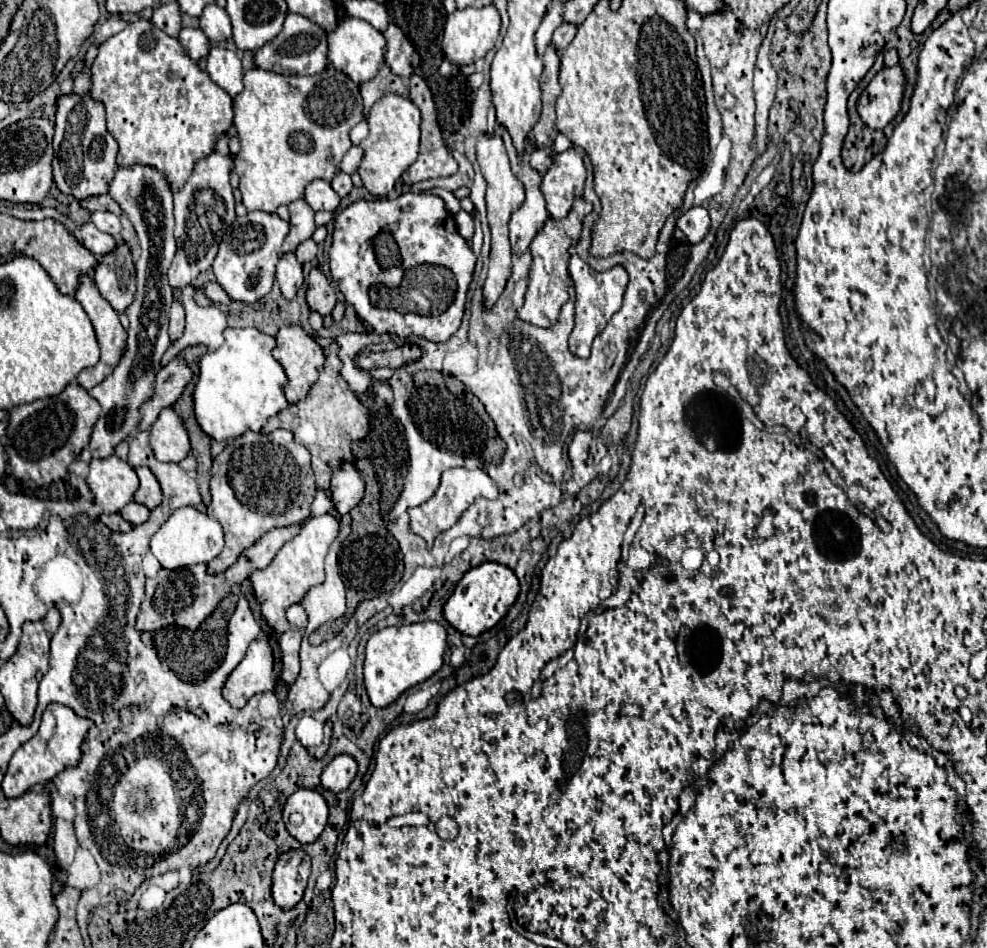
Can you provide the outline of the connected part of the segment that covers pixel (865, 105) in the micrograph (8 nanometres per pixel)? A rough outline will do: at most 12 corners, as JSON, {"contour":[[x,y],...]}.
{"contour":[[882,68],[858,98],[868,128],[900,110],[904,72]]}

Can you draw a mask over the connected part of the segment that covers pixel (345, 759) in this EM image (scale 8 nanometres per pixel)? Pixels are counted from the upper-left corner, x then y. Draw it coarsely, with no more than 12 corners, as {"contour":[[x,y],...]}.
{"contour":[[338,754],[322,772],[322,788],[342,792],[350,786],[358,764]]}

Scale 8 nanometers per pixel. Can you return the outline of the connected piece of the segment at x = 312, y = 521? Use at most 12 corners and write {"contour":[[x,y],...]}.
{"contour":[[308,518],[264,570],[250,576],[278,634],[286,608],[324,580],[340,522]]}

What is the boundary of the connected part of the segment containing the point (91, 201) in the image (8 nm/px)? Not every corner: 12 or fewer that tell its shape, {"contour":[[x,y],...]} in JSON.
{"contour":[[108,194],[80,200],[86,210],[110,210],[122,214],[120,206]]}

